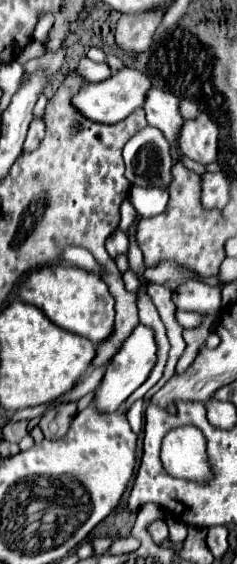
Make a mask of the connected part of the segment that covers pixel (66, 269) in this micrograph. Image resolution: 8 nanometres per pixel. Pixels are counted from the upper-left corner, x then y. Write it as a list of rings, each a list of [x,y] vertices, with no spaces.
[[[52,264],[34,270],[22,280],[18,288],[18,298],[38,306],[56,326],[84,336],[94,344],[106,340],[106,336],[110,336],[114,328],[114,298],[110,296],[106,284],[100,280],[98,274],[78,266]]]

